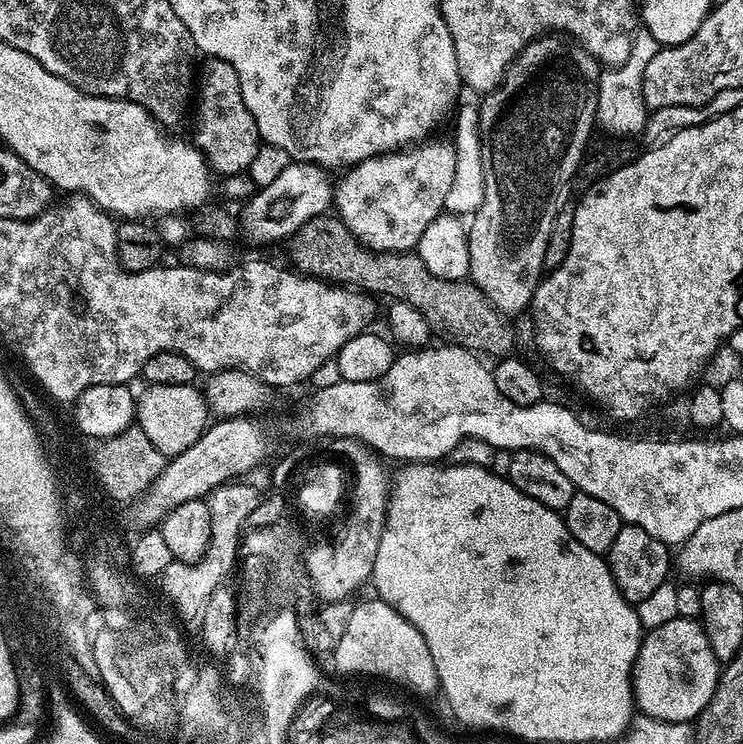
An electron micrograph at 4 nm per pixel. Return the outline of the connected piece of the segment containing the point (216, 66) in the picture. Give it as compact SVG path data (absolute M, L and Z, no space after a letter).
M211 58L205 59L203 62L205 63L204 69L201 72L199 69L198 87L194 92L194 112L196 108L194 143L213 173L219 174L221 172L224 178L235 178L247 173L252 161L254 161L254 156L262 145L260 131L254 122L254 114L250 114L250 110L246 110L246 102L242 98L242 86L234 66L230 66L228 62Z

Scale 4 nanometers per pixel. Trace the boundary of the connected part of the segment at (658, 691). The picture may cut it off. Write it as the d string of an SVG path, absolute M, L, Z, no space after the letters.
M673 618L671 620L666 620L660 623L657 623L657 628L652 628L643 633L640 649L636 655L636 664L632 668L632 694L634 697L634 704L637 709L643 715L647 717L652 717L658 720L665 720L668 723L685 723L695 721L696 717L700 715L700 711L704 709L710 702L710 698L714 694L716 689L716 683L720 681L722 675L722 664L721 661L716 659L714 650L710 650L710 642L706 638L703 627L695 619L681 619Z

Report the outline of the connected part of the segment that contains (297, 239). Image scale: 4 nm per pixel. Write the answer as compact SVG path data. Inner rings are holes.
M325 214L310 218L310 222L303 224L293 236L288 237L286 247L288 247L288 256L292 259L291 267L297 273L319 278L325 282L335 282L340 286L359 286L365 293L377 292L380 296L392 296L388 298L393 301L401 300L414 306L426 318L433 337L441 336L439 339L445 345L468 348L477 354L489 352L492 358L503 358L515 349L512 348L516 344L516 332L512 329L513 321L503 316L486 298L486 294L482 294L480 287L472 283L471 279L443 280L438 278L430 274L430 270L426 270L422 258L417 256L415 251L376 252L373 248L367 248L341 222L339 215Z

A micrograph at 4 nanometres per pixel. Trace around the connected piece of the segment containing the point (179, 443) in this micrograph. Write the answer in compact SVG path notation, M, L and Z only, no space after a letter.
M151 384L142 388L136 401L136 424L166 458L189 449L207 428L210 407L203 391L194 384Z

